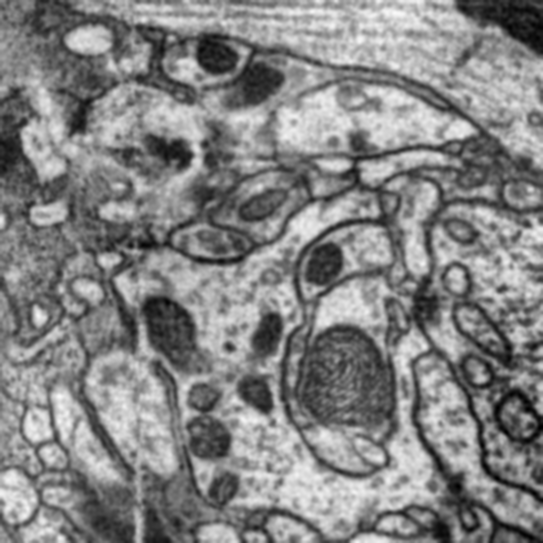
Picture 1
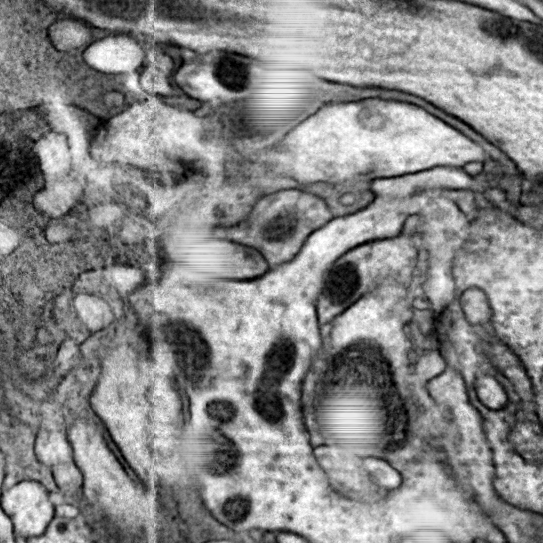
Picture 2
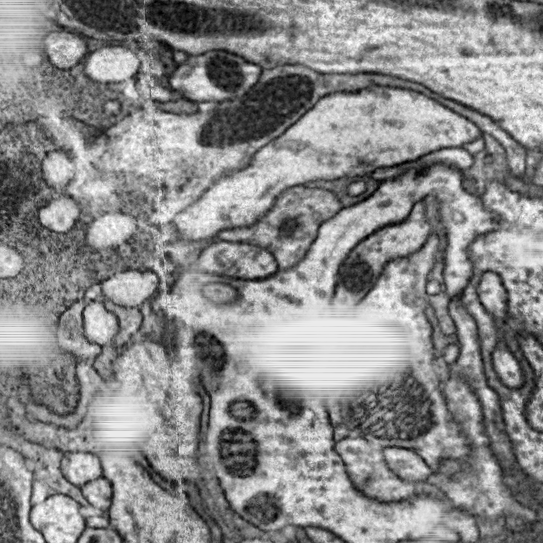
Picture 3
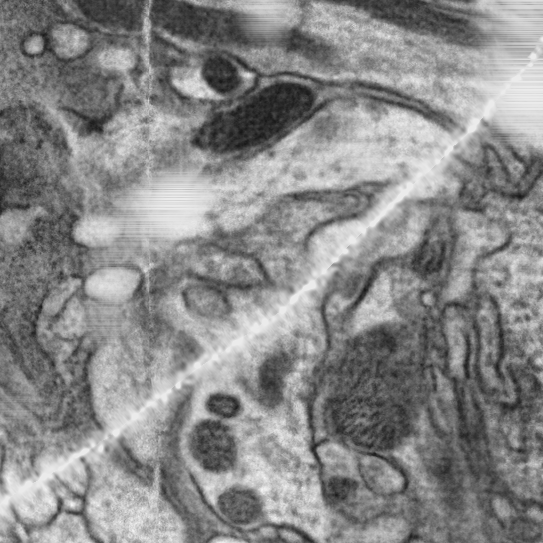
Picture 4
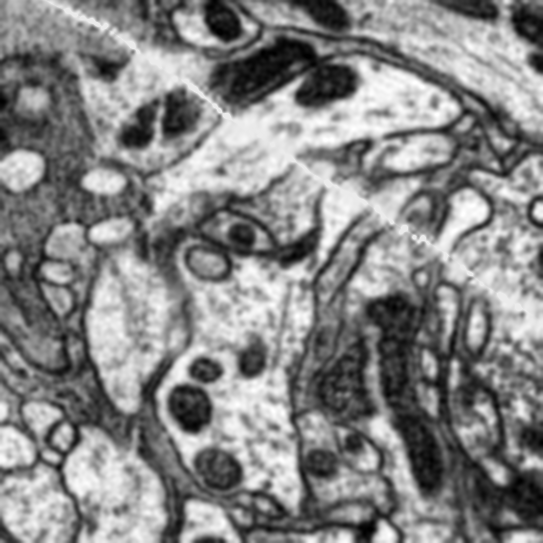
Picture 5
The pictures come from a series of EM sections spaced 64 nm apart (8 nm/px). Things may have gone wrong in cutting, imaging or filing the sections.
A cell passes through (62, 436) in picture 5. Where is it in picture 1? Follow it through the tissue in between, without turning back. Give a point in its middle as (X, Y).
(54, 459)

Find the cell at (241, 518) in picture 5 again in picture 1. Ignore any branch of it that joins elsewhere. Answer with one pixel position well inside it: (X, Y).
(259, 542)

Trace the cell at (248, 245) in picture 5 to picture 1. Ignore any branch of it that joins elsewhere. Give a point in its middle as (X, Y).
(201, 240)

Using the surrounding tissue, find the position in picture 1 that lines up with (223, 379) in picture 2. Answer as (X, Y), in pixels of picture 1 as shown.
(208, 361)

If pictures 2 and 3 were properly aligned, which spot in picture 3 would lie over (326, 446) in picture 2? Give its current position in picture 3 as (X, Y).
(350, 438)

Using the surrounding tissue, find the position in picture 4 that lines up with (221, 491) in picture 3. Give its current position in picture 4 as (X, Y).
(198, 485)

